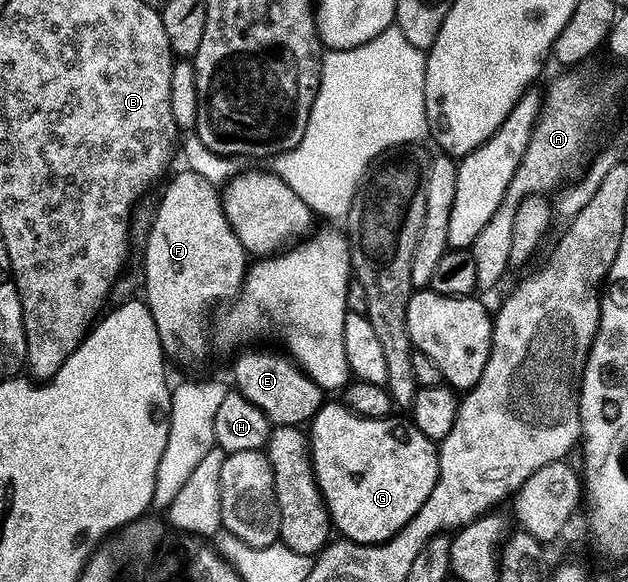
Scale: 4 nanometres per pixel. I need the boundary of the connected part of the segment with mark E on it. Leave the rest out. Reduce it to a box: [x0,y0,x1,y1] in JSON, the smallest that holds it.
[232,346,326,426]

